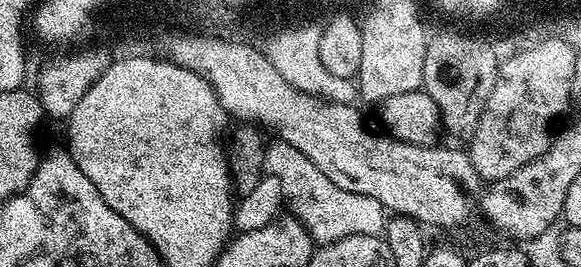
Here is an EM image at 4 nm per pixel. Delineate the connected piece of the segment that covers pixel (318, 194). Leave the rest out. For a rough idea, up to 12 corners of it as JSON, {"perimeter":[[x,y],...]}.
{"perimeter":[[298,148],[264,169],[315,243],[383,235],[386,211],[338,188]]}

